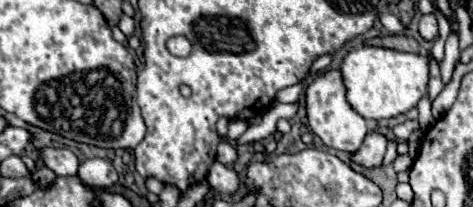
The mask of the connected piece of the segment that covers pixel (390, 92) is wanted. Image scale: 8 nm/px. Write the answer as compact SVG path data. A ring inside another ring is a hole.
M382 47L352 49L344 57L340 71L350 107L364 119L372 121L382 121L400 113L408 113L428 91L428 61L426 57L414 53L392 51Z

